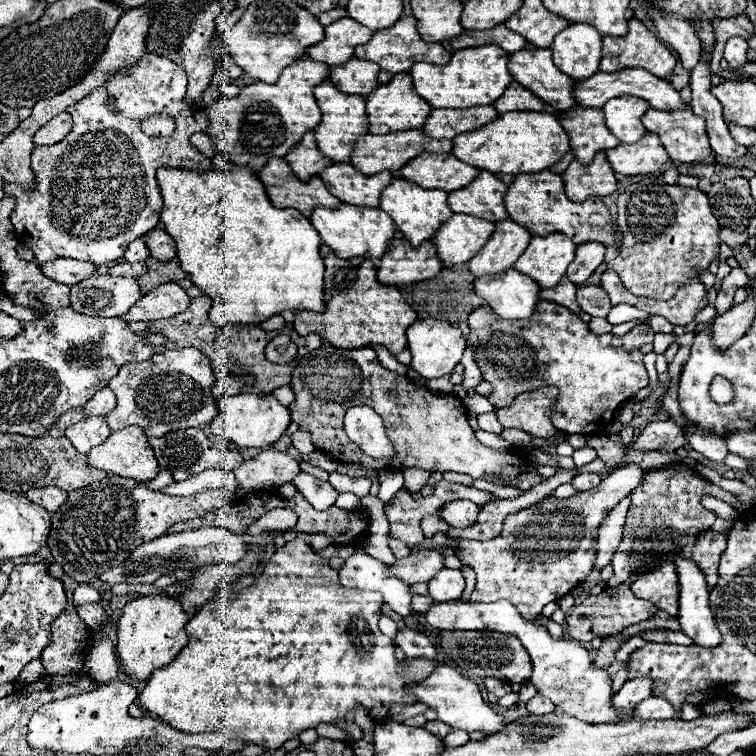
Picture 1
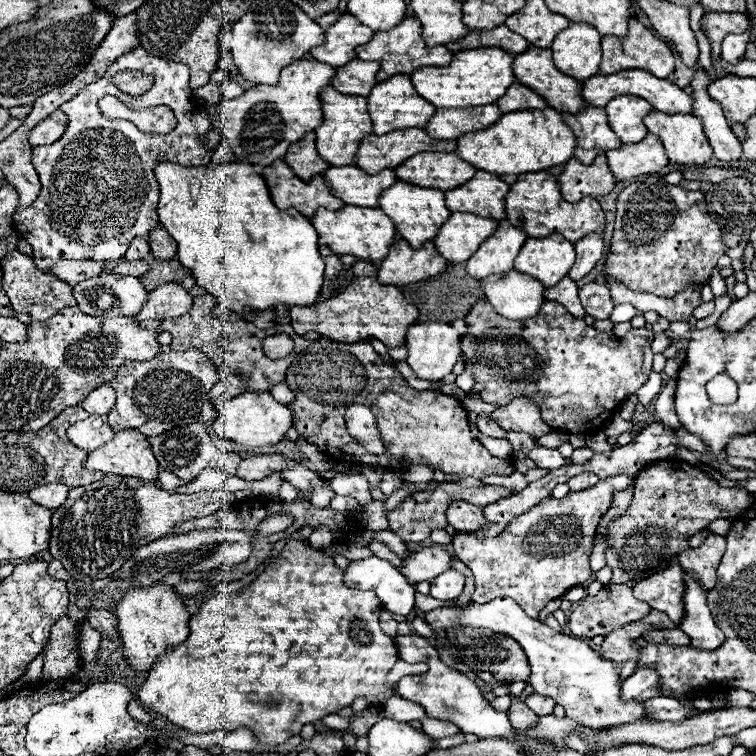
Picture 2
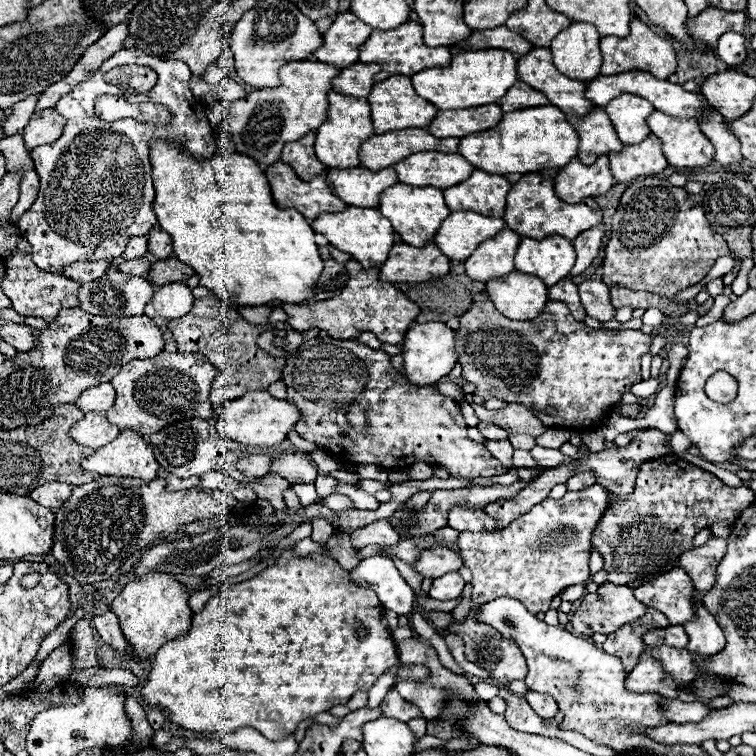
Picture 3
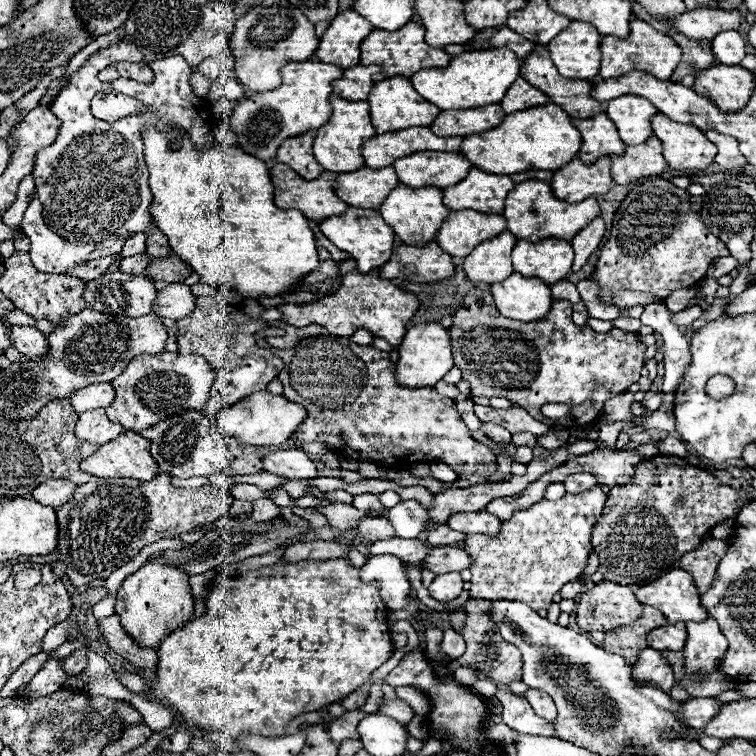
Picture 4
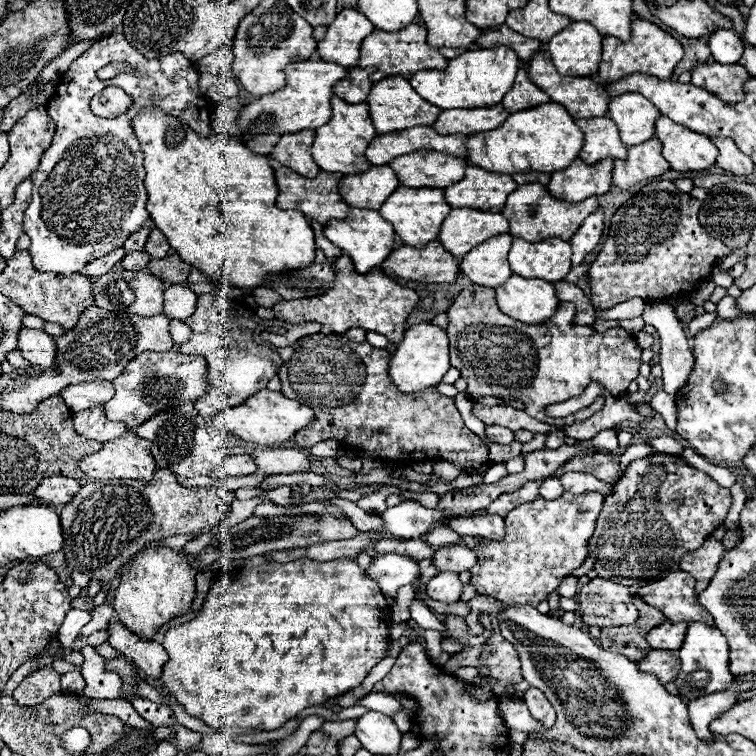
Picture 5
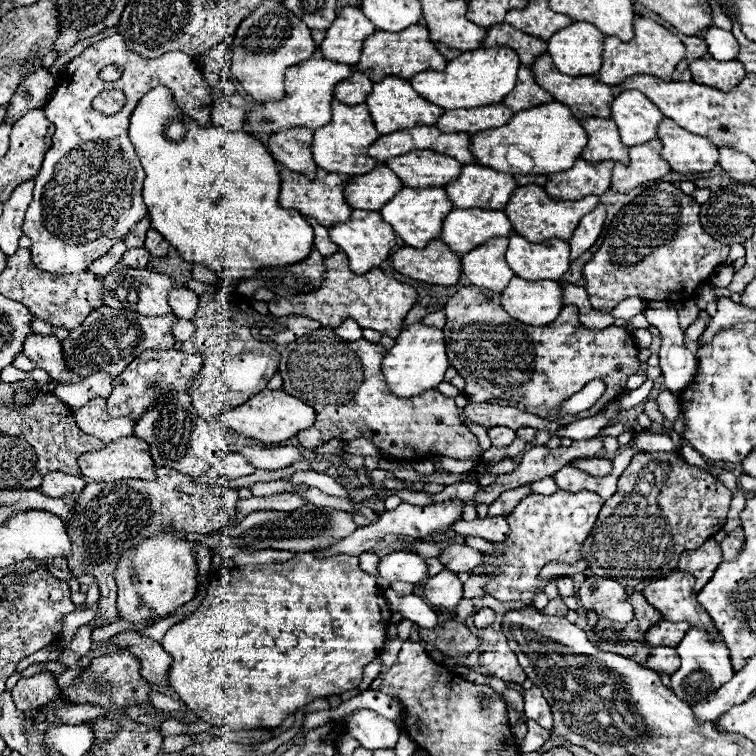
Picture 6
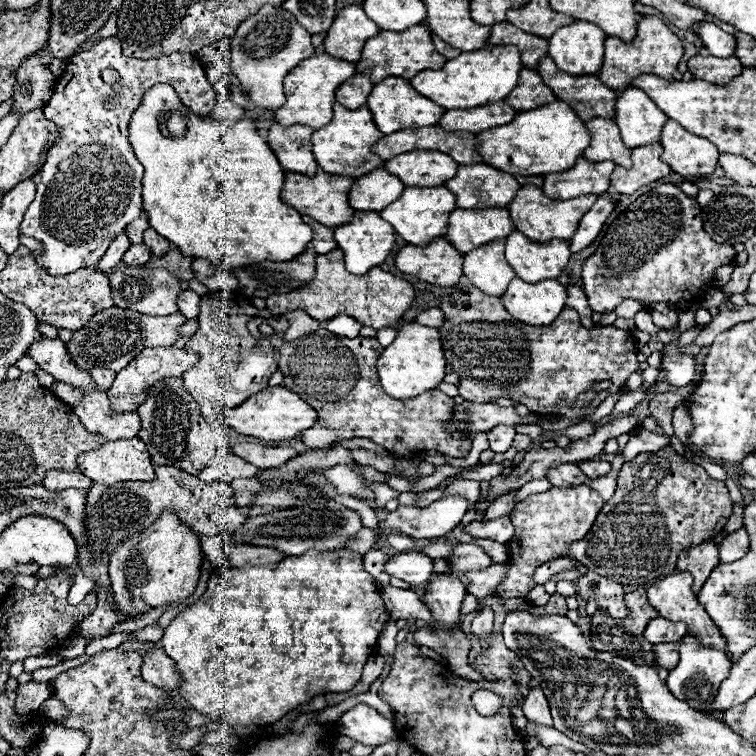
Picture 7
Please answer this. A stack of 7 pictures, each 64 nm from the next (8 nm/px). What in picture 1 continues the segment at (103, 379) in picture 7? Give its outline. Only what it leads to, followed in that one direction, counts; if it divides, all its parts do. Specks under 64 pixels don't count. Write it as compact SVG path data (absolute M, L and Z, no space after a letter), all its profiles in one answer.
M102 388L98 390L84 406L82 412L86 418L90 416L106 416L108 412L112 412L112 408L116 406L116 396L110 388Z

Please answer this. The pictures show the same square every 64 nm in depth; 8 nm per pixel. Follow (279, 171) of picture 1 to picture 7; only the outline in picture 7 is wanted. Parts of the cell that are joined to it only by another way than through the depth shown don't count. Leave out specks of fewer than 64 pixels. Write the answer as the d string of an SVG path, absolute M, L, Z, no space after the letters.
M322 168L316 172L314 178L308 178L304 174L294 174L294 172L286 172L286 180L284 180L284 190L282 190L282 200L284 204L296 208L300 214L312 216L316 222L336 228L342 224L348 224L354 216L354 210L348 204L348 190L352 186L354 180L346 178L346 176L336 176L336 174L328 174Z

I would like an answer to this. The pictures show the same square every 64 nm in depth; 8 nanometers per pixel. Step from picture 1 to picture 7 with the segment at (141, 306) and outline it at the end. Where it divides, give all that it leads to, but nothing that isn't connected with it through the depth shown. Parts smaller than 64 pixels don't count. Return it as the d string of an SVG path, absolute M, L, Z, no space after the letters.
M182 290L176 298L176 306L178 312L186 318L186 320L194 320L198 316L198 304L200 304L200 296L192 290Z

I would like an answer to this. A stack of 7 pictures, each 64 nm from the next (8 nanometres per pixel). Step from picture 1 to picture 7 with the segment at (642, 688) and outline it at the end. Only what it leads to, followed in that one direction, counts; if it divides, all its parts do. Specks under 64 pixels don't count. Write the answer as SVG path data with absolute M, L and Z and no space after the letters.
M676 642L676 644L658 644L658 646L654 646L654 654L656 654L654 666L672 670L672 668L678 664L678 644L680 644L680 642Z

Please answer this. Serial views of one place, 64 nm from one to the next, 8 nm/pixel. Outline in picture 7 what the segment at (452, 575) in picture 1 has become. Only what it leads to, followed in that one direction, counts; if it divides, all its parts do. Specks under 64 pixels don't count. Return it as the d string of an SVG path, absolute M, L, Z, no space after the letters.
M438 574L430 578L424 592L424 602L432 612L432 626L456 626L460 622L460 606L464 596L466 588L456 576Z

